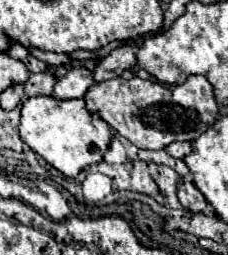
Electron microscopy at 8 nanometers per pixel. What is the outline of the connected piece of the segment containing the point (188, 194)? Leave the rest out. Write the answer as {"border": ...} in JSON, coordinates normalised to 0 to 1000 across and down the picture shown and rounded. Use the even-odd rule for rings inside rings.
{"border":[[[785,714],[776,729],[776,769],[785,792],[803,800],[803,816],[838,824],[838,831],[882,831],[908,816],[908,792],[890,776],[890,761],[864,745],[864,729],[846,714]]]}

